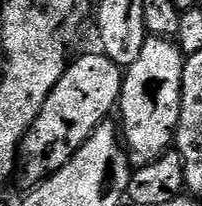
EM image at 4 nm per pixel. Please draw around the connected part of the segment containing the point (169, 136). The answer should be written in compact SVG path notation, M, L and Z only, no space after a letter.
M157 37L147 38L144 49L140 49L140 57L136 57L136 61L125 68L120 100L120 135L129 152L131 164L151 163L174 147L180 121L183 73L184 56L177 42Z

